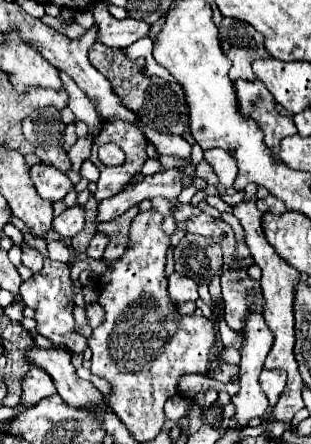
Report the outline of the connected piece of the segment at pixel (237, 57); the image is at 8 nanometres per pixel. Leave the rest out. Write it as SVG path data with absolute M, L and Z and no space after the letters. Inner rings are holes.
M225 17L219 27L219 37L221 37L223 53L233 63L229 69L229 79L255 81L257 77L251 69L251 63L253 63L253 59L267 57L267 51L263 45L263 35L245 21Z

